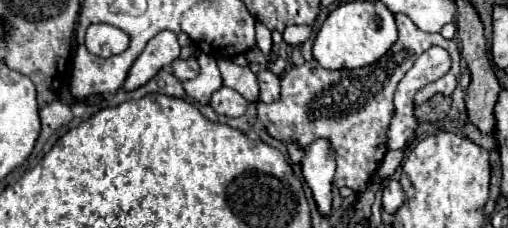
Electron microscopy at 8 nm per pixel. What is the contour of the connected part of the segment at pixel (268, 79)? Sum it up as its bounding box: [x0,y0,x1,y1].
[258,70,280,102]

